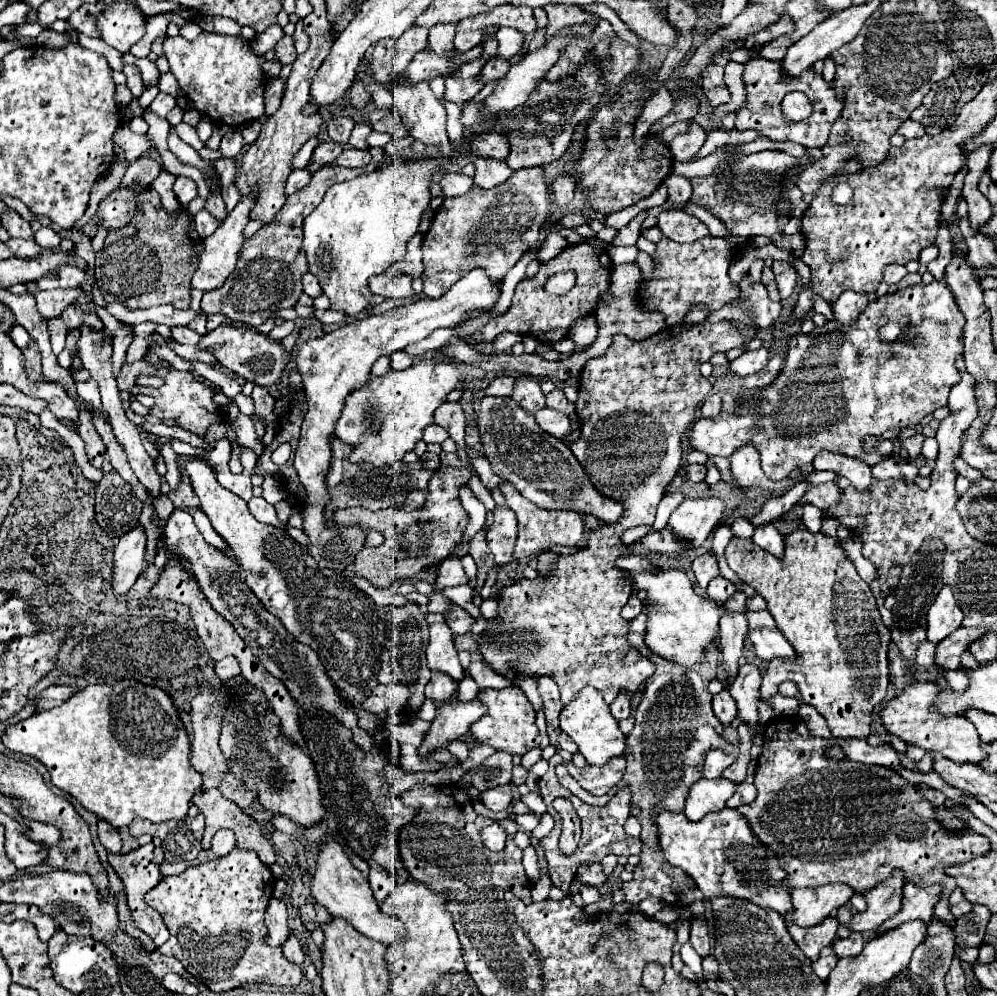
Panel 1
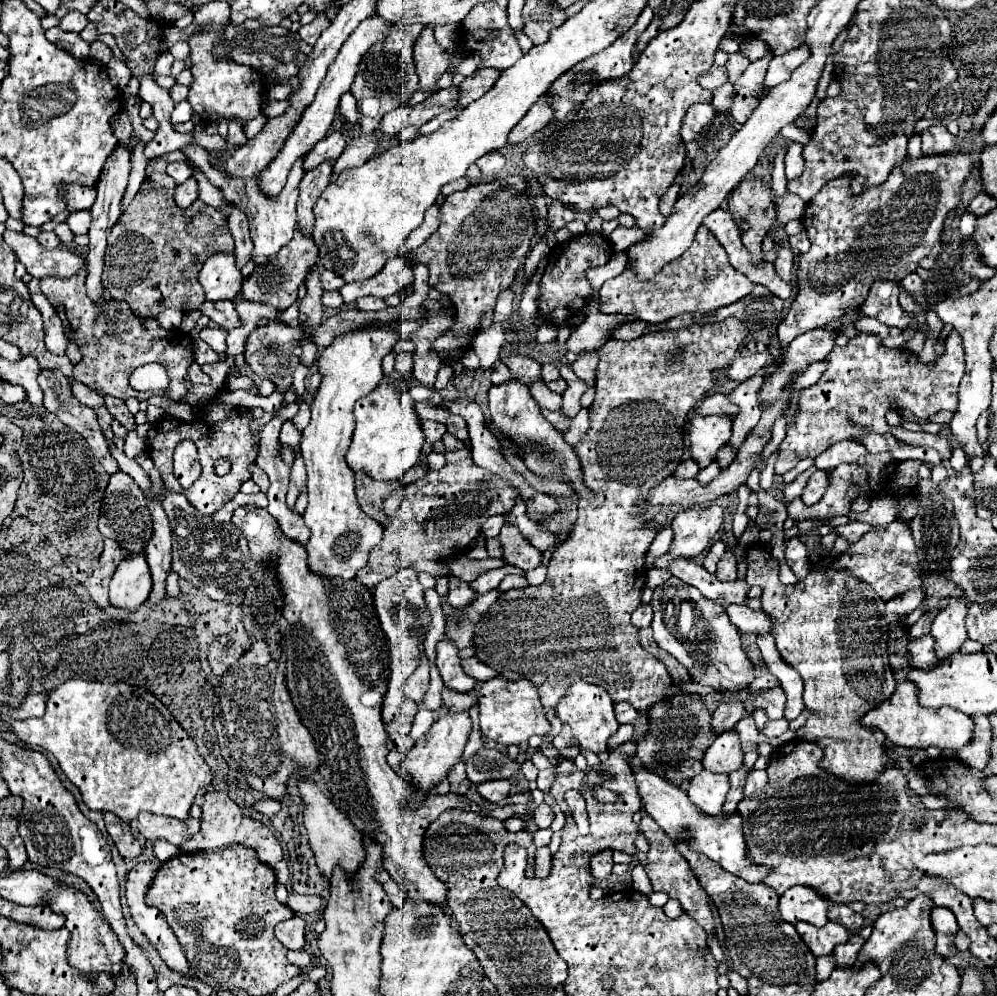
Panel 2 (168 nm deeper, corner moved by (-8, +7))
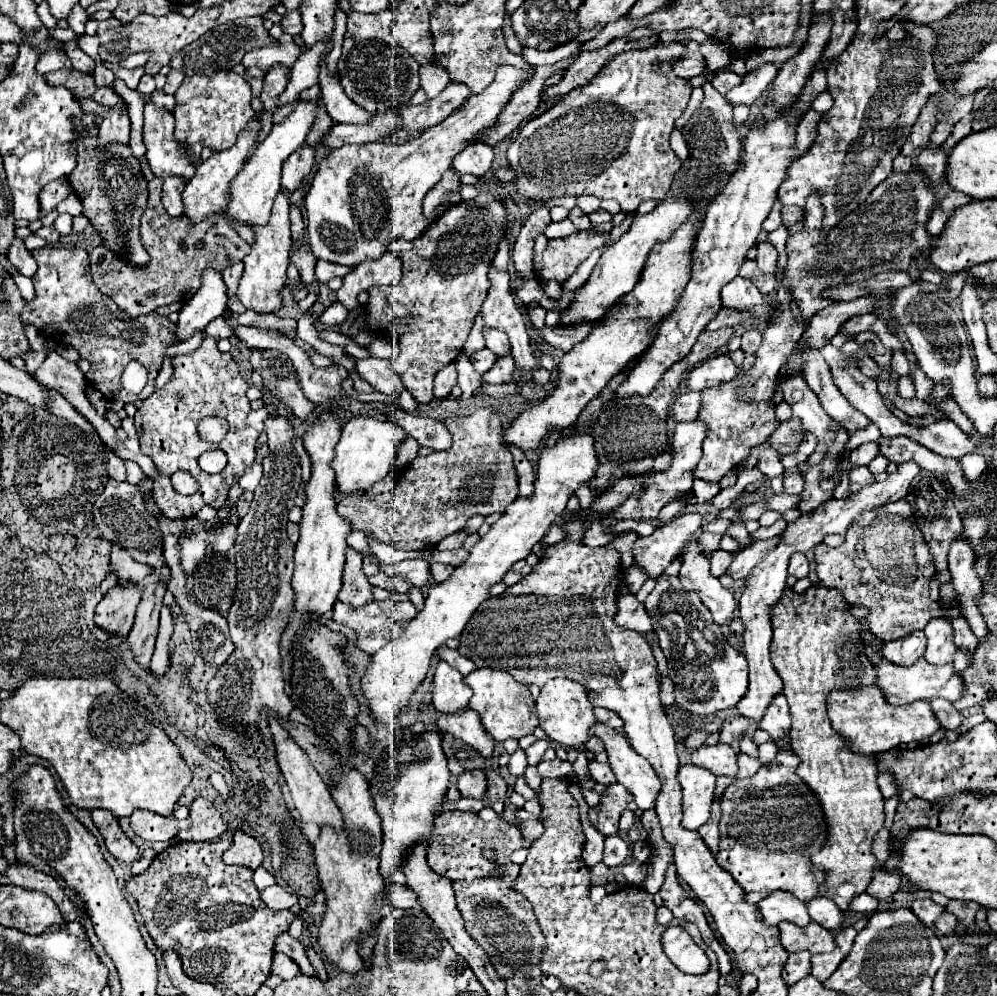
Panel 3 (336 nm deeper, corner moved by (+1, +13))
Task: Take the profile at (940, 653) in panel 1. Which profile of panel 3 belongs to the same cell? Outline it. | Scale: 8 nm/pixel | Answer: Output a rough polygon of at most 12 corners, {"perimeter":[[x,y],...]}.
{"perimeter":[[924,631],[884,643],[882,657],[910,667],[926,649]]}

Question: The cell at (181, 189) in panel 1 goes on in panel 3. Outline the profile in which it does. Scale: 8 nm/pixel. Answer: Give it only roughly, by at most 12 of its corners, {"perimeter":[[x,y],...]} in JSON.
{"perimeter":[[182,177],[164,179],[162,205],[170,217],[182,215]]}

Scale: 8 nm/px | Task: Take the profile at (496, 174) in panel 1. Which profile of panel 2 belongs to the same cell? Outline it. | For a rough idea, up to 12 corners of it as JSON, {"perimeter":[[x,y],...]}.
{"perimeter":[[491,151],[477,161],[487,177],[503,169],[505,159],[501,153]]}

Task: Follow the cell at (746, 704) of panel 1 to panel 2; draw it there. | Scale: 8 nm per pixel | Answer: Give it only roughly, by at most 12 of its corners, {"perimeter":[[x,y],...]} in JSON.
{"perimeter":[[775,689],[755,693],[755,707],[769,719],[781,719],[785,693]]}

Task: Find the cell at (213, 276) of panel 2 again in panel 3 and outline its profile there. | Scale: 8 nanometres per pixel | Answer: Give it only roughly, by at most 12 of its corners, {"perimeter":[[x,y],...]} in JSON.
{"perimeter":[[206,273],[198,293],[182,307],[176,341],[226,311],[220,273]]}

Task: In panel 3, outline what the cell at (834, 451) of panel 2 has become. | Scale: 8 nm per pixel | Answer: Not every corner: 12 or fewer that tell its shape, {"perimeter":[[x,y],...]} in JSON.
{"perimeter":[[782,365],[778,387],[804,431],[818,437],[820,451],[808,463],[822,461],[830,445],[830,417],[802,373],[790,375]]}

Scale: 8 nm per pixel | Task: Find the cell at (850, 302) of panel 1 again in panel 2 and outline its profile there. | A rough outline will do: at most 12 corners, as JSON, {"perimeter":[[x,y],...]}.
{"perimeter":[[875,281],[859,311],[889,327],[917,329],[905,317],[899,285]]}

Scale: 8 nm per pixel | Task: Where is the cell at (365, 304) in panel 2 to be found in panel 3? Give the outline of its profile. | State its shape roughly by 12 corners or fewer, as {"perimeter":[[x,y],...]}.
{"perimeter":[[334,303],[318,317],[324,325],[344,323],[346,309]]}

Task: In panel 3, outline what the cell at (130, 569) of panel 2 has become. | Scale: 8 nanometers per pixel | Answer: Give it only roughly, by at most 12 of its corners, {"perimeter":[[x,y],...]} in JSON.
{"perimeter":[[112,587],[96,607],[94,625],[126,637],[140,593]]}

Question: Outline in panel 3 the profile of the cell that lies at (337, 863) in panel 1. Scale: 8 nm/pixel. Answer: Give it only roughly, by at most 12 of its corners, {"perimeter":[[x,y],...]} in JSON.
{"perimeter":[[268,717],[302,821],[342,829],[340,809],[304,749]]}

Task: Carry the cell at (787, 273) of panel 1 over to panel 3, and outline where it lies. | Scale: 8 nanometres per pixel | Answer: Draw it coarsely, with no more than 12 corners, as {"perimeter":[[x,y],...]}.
{"perimeter":[[758,243],[756,263],[764,273],[776,273],[776,249]]}

